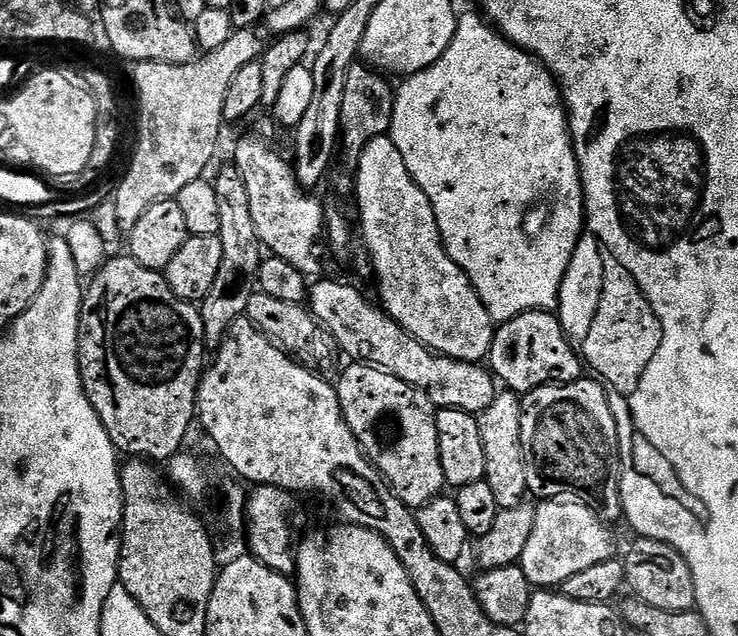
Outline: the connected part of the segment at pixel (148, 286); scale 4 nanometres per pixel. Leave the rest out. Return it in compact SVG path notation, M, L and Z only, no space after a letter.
M130 254L123 255L116 257L113 255L105 259L103 266L96 271L95 276L87 281L84 305L80 307L80 377L86 398L90 398L90 406L94 406L106 434L110 434L110 442L116 448L117 453L124 455L125 452L125 457L139 458L149 462L167 462L183 449L180 447L183 446L192 424L194 428L194 421L197 419L196 391L200 389L200 377L206 367L204 327L199 307L191 300L178 298L170 290L163 271L155 272L139 264Z

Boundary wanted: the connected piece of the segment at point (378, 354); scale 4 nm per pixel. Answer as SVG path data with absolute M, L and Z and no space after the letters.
M317 279L311 285L306 307L322 327L334 334L341 353L349 361L367 362L373 368L381 368L394 378L419 388L437 409L457 408L479 414L492 405L498 395L498 384L483 363L471 364L433 352L417 342L383 307L374 308L368 304L367 298L354 285L324 279Z

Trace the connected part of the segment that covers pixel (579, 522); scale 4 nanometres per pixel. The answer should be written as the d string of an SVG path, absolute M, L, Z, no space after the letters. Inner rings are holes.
M561 498L537 503L535 510L534 530L526 542L526 550L522 550L522 558L518 566L537 589L559 589L566 582L566 578L574 578L574 574L582 574L582 570L590 570L590 566L598 566L598 562L613 559L612 536L608 533L611 532L609 525L599 520L586 505L571 498Z

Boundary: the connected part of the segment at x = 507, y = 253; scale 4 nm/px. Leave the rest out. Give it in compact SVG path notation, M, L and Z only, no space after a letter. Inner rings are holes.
M461 15L456 22L454 38L450 46L446 46L446 54L442 54L434 66L416 72L401 84L404 85L394 92L390 135L398 154L402 154L402 162L406 162L406 170L410 170L410 178L414 178L426 198L430 198L448 257L470 278L494 322L509 320L523 312L552 312L559 305L564 275L580 241L580 233L584 231L584 191L576 152L572 148L572 134L568 130L568 113L548 69L531 52L523 52L516 44L509 43L483 15Z

